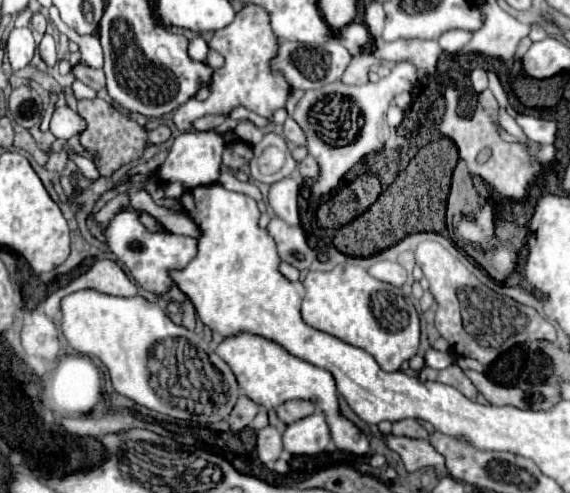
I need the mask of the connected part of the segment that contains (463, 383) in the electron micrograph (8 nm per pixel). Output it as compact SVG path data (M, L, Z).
M451 364L445 370L433 370L429 366L425 366L419 374L421 380L435 380L435 382L443 382L449 384L453 388L457 388L461 394L465 394L467 398L475 400L477 398L477 388L473 386L473 382L463 374L463 370L457 364Z

